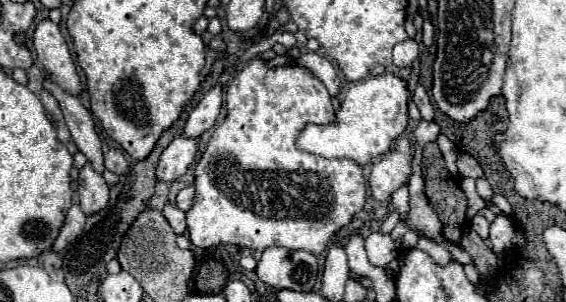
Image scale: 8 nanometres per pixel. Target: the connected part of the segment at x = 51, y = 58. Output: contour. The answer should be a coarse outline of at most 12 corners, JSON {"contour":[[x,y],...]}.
{"contour":[[59,27],[33,33],[37,59],[51,81],[77,97],[83,85]]}

